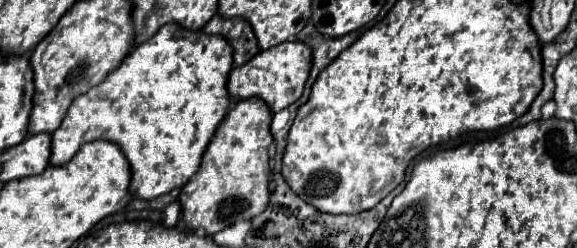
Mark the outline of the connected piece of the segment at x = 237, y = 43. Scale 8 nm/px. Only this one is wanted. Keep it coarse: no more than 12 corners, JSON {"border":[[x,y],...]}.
{"border":[[246,23],[234,39],[234,67],[260,51],[252,27]]}

